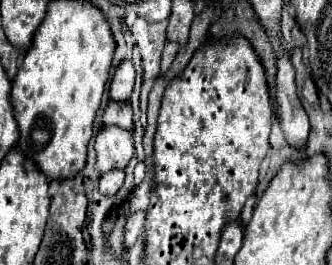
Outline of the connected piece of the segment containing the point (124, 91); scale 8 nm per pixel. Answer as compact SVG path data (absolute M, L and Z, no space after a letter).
M123 58L111 78L111 98L117 102L125 102L131 98L135 80L135 68L129 58Z

